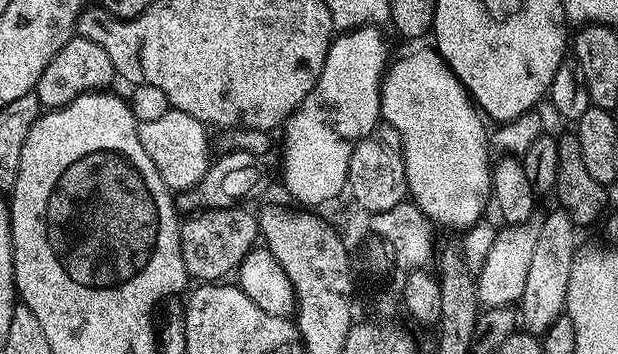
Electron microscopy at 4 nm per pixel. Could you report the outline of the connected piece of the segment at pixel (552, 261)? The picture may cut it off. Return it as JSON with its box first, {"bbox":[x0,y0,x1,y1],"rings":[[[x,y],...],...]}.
{"bbox":[520,208,576,335],"rings":[[[554,208],[540,222],[536,248],[532,251],[532,262],[528,265],[528,276],[520,301],[520,322],[529,334],[543,335],[556,319],[563,317],[570,269],[576,257],[574,230],[576,231],[576,223],[561,208]]]}

